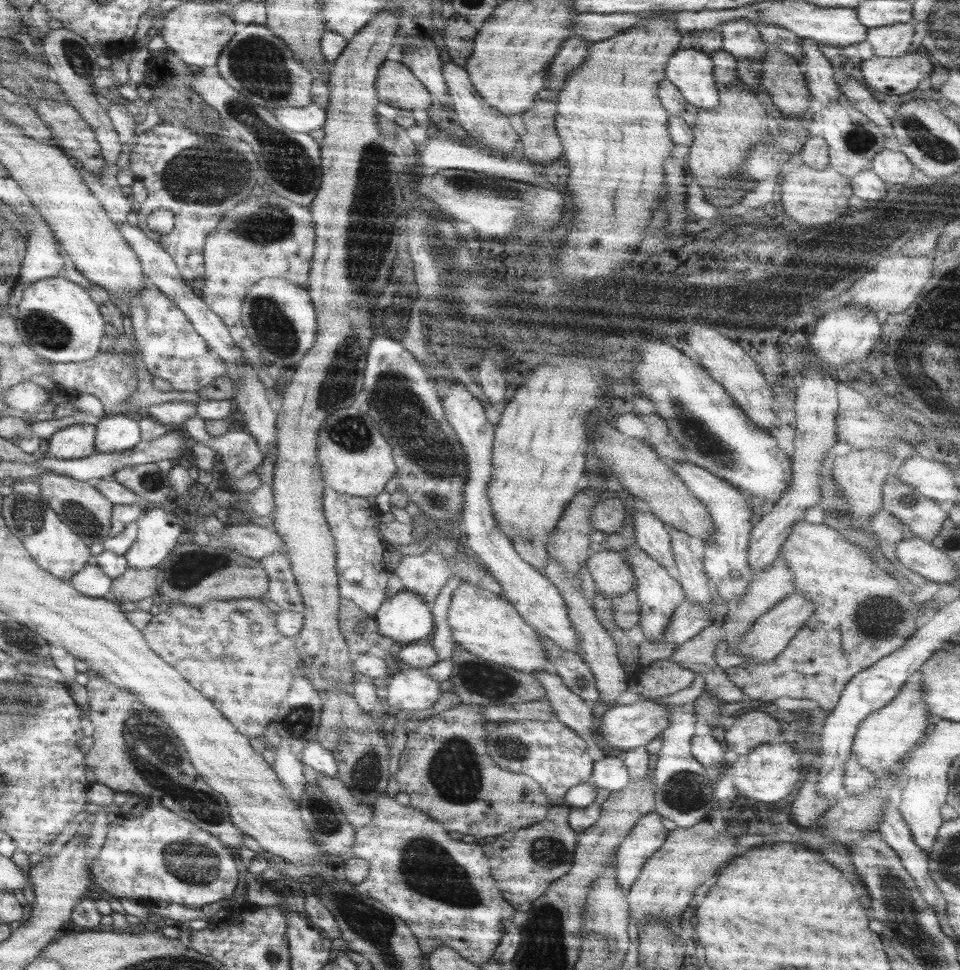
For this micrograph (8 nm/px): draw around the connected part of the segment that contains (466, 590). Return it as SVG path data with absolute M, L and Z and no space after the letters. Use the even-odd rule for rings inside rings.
M461 582L453 591L446 620L457 644L484 662L494 662L533 675L549 671L549 660L540 642L540 633L528 626L514 605L499 594Z

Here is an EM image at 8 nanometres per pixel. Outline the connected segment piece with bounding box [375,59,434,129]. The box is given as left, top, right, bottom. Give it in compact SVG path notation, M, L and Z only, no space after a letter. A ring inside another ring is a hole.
M386 59L380 65L375 87L380 102L399 109L392 121L405 129L416 125L412 111L427 111L434 101L431 92L400 61Z

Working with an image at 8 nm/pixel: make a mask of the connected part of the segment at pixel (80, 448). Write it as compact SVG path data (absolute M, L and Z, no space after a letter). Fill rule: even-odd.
M76 424L50 437L47 456L60 460L79 460L96 453L94 425Z

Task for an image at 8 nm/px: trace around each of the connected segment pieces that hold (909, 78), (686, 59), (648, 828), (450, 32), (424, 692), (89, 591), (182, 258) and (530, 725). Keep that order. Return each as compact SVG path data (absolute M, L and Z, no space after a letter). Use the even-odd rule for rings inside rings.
M906 54L902 58L874 56L862 62L862 76L868 88L882 94L902 94L914 90L924 78L932 74L932 64L920 54Z
M697 47L678 49L667 62L665 79L676 85L687 102L698 110L713 109L719 101L712 58Z
M655 810L645 814L629 830L628 836L620 843L615 852L616 882L618 886L629 892L630 886L636 882L640 875L641 866L650 858L665 842L669 831L662 825L663 816L660 816Z
M456 12L444 23L442 30L444 44L448 49L450 58L460 66L472 56L474 37L477 30L462 16L456 16Z
M412 668L408 670L398 669L388 678L386 687L386 702L392 710L428 710L441 696L440 683L429 676L426 669Z
M84 565L69 581L80 594L92 598L103 598L112 586L110 578L98 565Z
M164 123L144 128L144 133L137 136L129 161L132 172L147 188L146 200L136 209L137 226L172 256L185 281L201 278L205 273L200 252L204 238L228 208L248 198L258 183L258 176L264 176L252 147L240 139L194 134L186 128ZM156 209L168 209L174 214L175 226L168 234L158 234L146 226L148 216Z
M525 720L503 722L488 728L485 736L488 756L504 770L533 778L554 805L573 786L586 783L595 761L588 755L587 742L560 721Z

